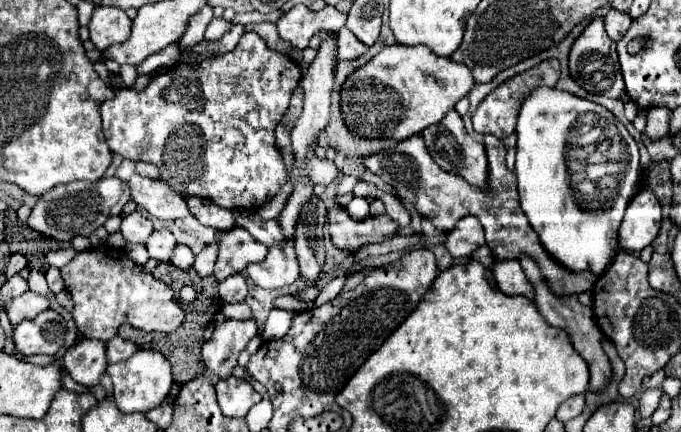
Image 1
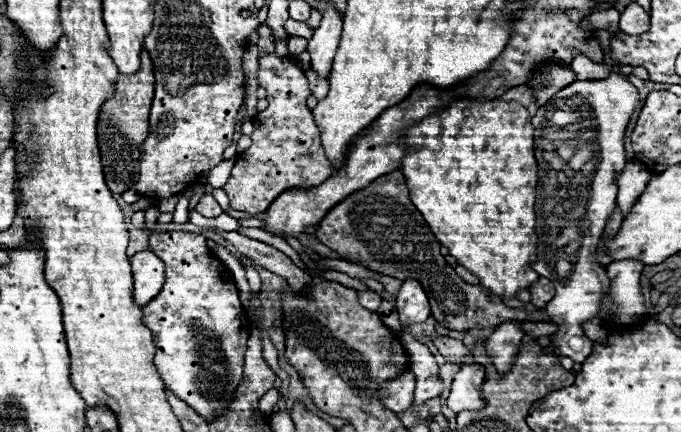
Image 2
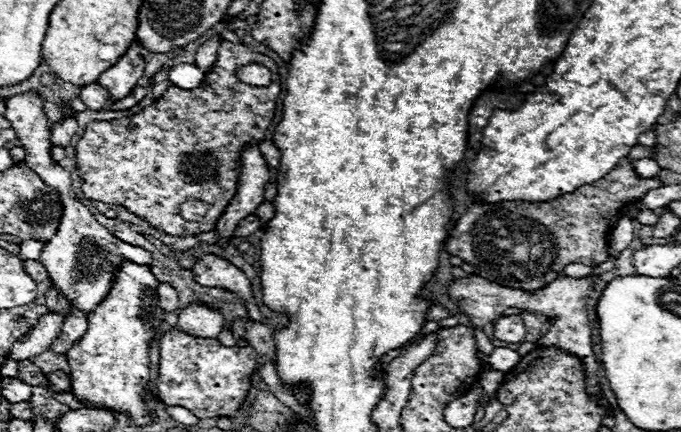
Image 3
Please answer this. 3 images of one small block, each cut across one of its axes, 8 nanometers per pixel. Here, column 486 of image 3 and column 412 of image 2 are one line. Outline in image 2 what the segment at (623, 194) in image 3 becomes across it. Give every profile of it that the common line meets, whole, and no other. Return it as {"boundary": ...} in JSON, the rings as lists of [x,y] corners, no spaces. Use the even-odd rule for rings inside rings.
{"boundary":[[[400,170],[374,180],[366,188],[360,188],[338,202],[320,222],[316,236],[322,244],[352,264],[360,264],[402,282],[418,280],[430,298],[432,316],[448,330],[464,332],[472,328],[496,328],[506,320],[548,322],[548,316],[542,310],[528,314],[522,308],[504,306],[500,298],[490,296],[486,288],[464,282],[456,270],[446,264],[444,256],[440,254],[440,242],[408,198]]]}

